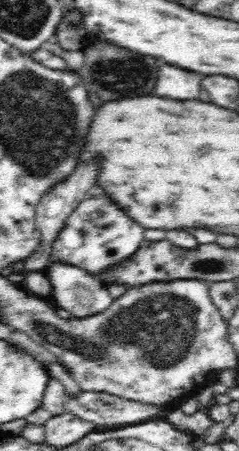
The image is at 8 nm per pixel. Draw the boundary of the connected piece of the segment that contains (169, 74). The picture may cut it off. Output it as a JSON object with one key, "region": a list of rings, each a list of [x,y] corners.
{"region":[[[164,64],[160,68],[154,94],[162,98],[170,98],[170,100],[190,100],[190,98],[198,100],[202,90],[200,80],[202,80],[200,74]]]}

